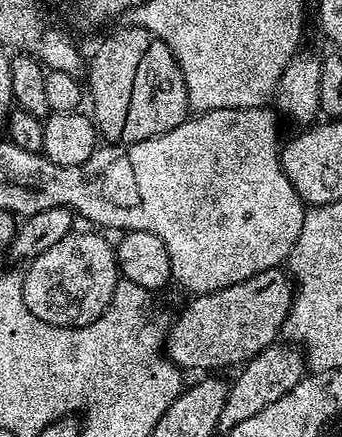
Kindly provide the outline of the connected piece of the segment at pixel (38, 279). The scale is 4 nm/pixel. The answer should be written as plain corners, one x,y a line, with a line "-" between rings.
73,230
71,235
62,237
62,241
50,245
46,253
27,264
28,271
23,272
22,297
26,301
26,309
30,309
30,313
34,313
38,321
46,321
55,327
85,327
104,315
114,297
118,282
116,253
111,242
108,244
102,236
95,235
100,233
92,231

